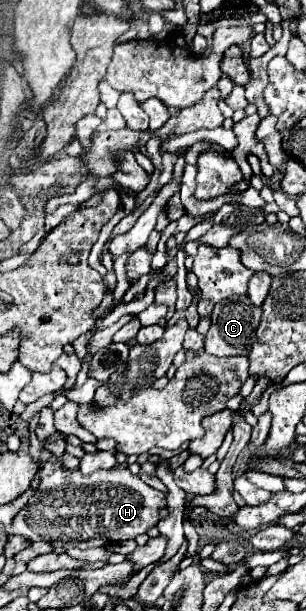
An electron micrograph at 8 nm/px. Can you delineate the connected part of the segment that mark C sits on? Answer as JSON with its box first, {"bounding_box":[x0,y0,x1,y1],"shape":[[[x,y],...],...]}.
{"bounding_box":[204,296,262,358],"shape":[[[248,296],[220,300],[220,304],[216,304],[214,312],[212,312],[212,326],[206,334],[204,350],[218,358],[248,356],[248,348],[256,342],[256,328],[260,324],[260,314],[262,314],[262,310],[254,308]]]}

